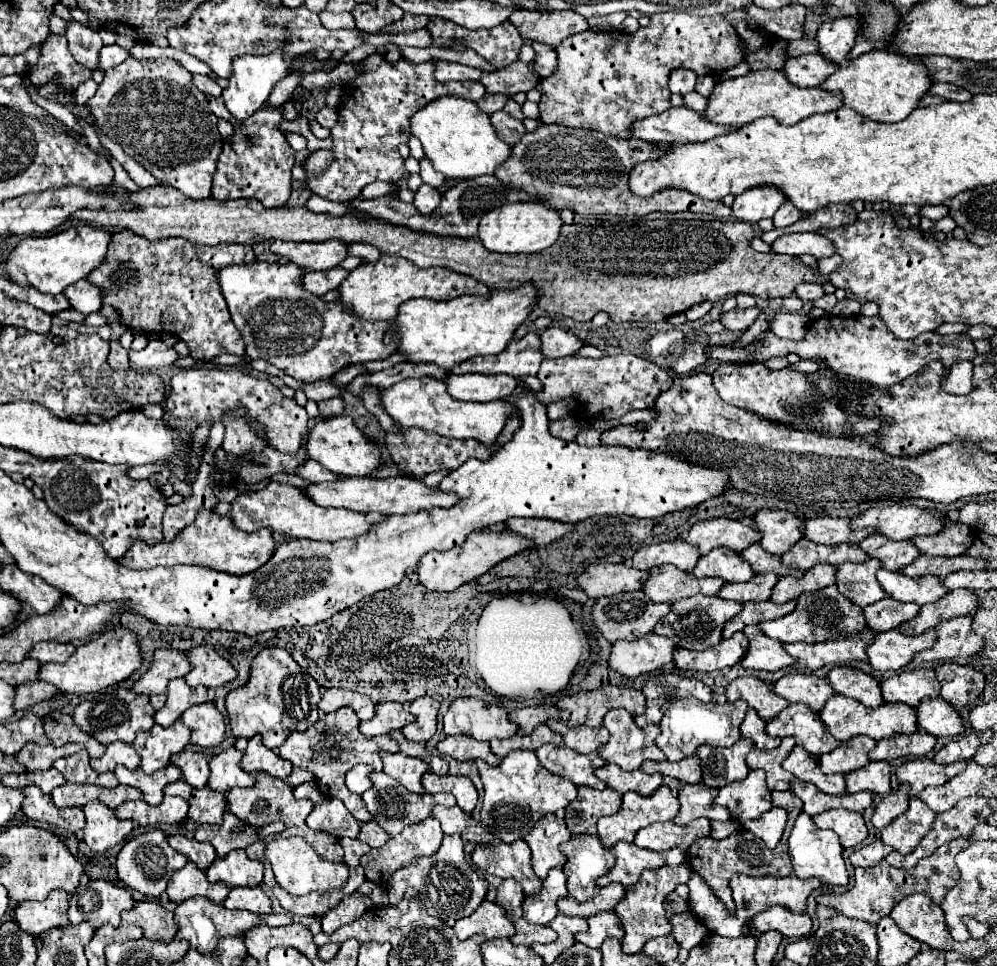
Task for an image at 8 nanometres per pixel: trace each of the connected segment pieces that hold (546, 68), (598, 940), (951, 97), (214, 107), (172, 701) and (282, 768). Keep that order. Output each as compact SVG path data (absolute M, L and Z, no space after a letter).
M533 42L533 48L537 52L537 58L535 58L535 70L541 78L553 74L555 66L557 66L557 54L551 46L545 46L545 44L539 44L539 42Z
M599 912L599 914L587 918L587 922L589 922L589 930L575 934L575 940L583 942L589 948L599 948L605 938L621 940L625 934L621 920L617 918L615 912Z
M939 82L933 84L927 94L939 96L939 98L949 100L949 102L967 102L967 100L971 100L971 94L967 90L963 90L959 86L951 86L951 84L939 84Z
M209 96L209 106L211 106L211 112L213 112L215 116L225 118L225 120L231 120L231 114L229 114L229 110L225 110L225 104L223 104L223 98L221 98L221 96L219 96L219 98Z
M177 678L177 680L169 682L167 702L161 710L155 712L155 722L161 726L171 726L189 706L203 704L205 700L207 700L207 688L205 686L191 688L185 684L183 678Z
M253 736L249 740L249 746L245 748L245 754L241 760L241 768L247 772L265 772L281 780L287 780L287 776L291 774L291 764L285 762L277 752L263 746L261 736Z

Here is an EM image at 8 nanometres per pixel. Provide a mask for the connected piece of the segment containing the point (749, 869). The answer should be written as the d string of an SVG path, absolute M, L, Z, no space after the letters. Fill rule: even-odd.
M787 790L787 792L771 792L771 796L773 796L773 804L775 806L789 810L789 820L787 820L783 838L779 840L777 848L773 848L773 850L767 848L749 830L741 828L737 834L731 834L723 842L695 842L687 850L687 862L707 880L707 884L713 890L713 894L727 906L727 910L731 914L735 912L735 902L731 898L731 886L729 886L729 882L731 882L731 878L735 874L747 874L747 876L789 876L789 874L793 874L793 866L791 866L789 852L787 852L787 838L791 834L791 828L793 828L795 818L803 810L803 802L791 790Z

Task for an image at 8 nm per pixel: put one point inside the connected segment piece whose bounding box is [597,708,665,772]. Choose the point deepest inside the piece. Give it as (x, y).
(629, 745)

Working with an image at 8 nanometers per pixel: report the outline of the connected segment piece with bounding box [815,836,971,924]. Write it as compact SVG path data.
M957 838L951 842L945 842L943 846L939 846L931 856L921 858L921 862L917 866L913 866L911 870L905 868L895 868L891 864L887 864L885 860L881 860L879 864L871 866L871 868L857 868L855 872L855 886L851 890L847 890L845 894L821 894L815 898L817 904L823 906L831 906L837 912L849 916L849 918L857 918L869 924L877 924L883 916L889 914L889 910L893 908L893 904L901 902L901 898L913 894L913 892L925 892L937 906L943 904L947 890L951 890L957 884L959 878L959 870L955 864L955 854L963 848L967 848L971 844L969 838Z

